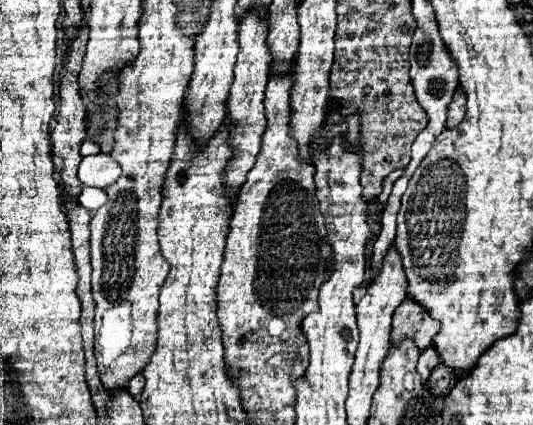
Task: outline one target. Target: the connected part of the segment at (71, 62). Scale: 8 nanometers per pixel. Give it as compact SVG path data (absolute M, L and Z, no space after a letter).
M82 26L78 38L72 42L70 46L70 54L66 58L66 64L64 64L64 74L62 74L62 82L60 82L60 100L62 100L62 108L60 108L60 114L58 114L58 120L56 120L56 126L52 130L52 144L54 144L54 154L62 158L62 186L64 186L64 192L70 194L70 198L78 198L84 184L78 180L78 164L82 160L80 156L80 144L84 142L86 138L86 122L84 122L84 106L82 106L82 98L80 98L80 92L78 92L78 74L82 70L82 60L84 60L84 50L86 50L86 38L88 38L88 32L86 32L86 26Z

